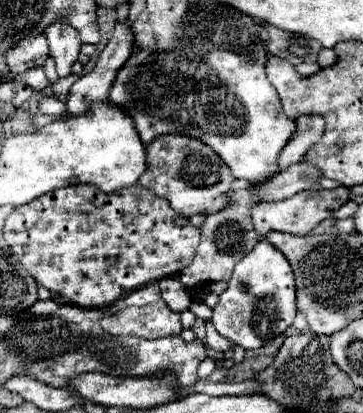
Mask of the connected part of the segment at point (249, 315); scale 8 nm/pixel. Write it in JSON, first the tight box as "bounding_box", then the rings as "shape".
{"bounding_box":[211,241,297,349],"shape":[[[259,241],[257,247],[235,265],[227,285],[227,291],[219,295],[219,303],[213,309],[211,323],[217,333],[231,343],[241,345],[243,349],[259,349],[293,323],[297,313],[295,279],[285,255],[279,249],[273,249],[269,241]]]}

